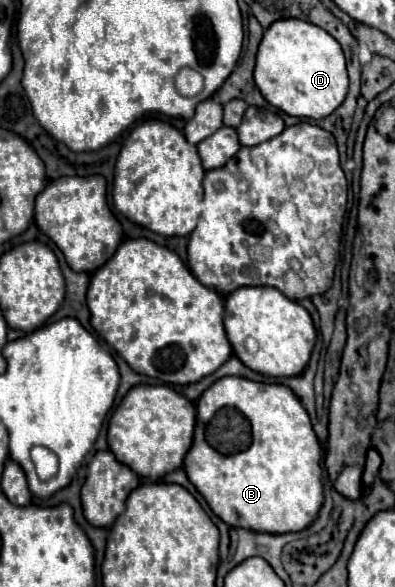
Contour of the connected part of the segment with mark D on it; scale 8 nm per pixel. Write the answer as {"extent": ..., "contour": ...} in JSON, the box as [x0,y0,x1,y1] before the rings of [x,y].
{"extent":[255,21,349,119],"contour":[[[275,21],[257,51],[255,85],[265,101],[291,117],[323,119],[345,99],[349,79],[341,45],[323,29],[307,21]]]}

